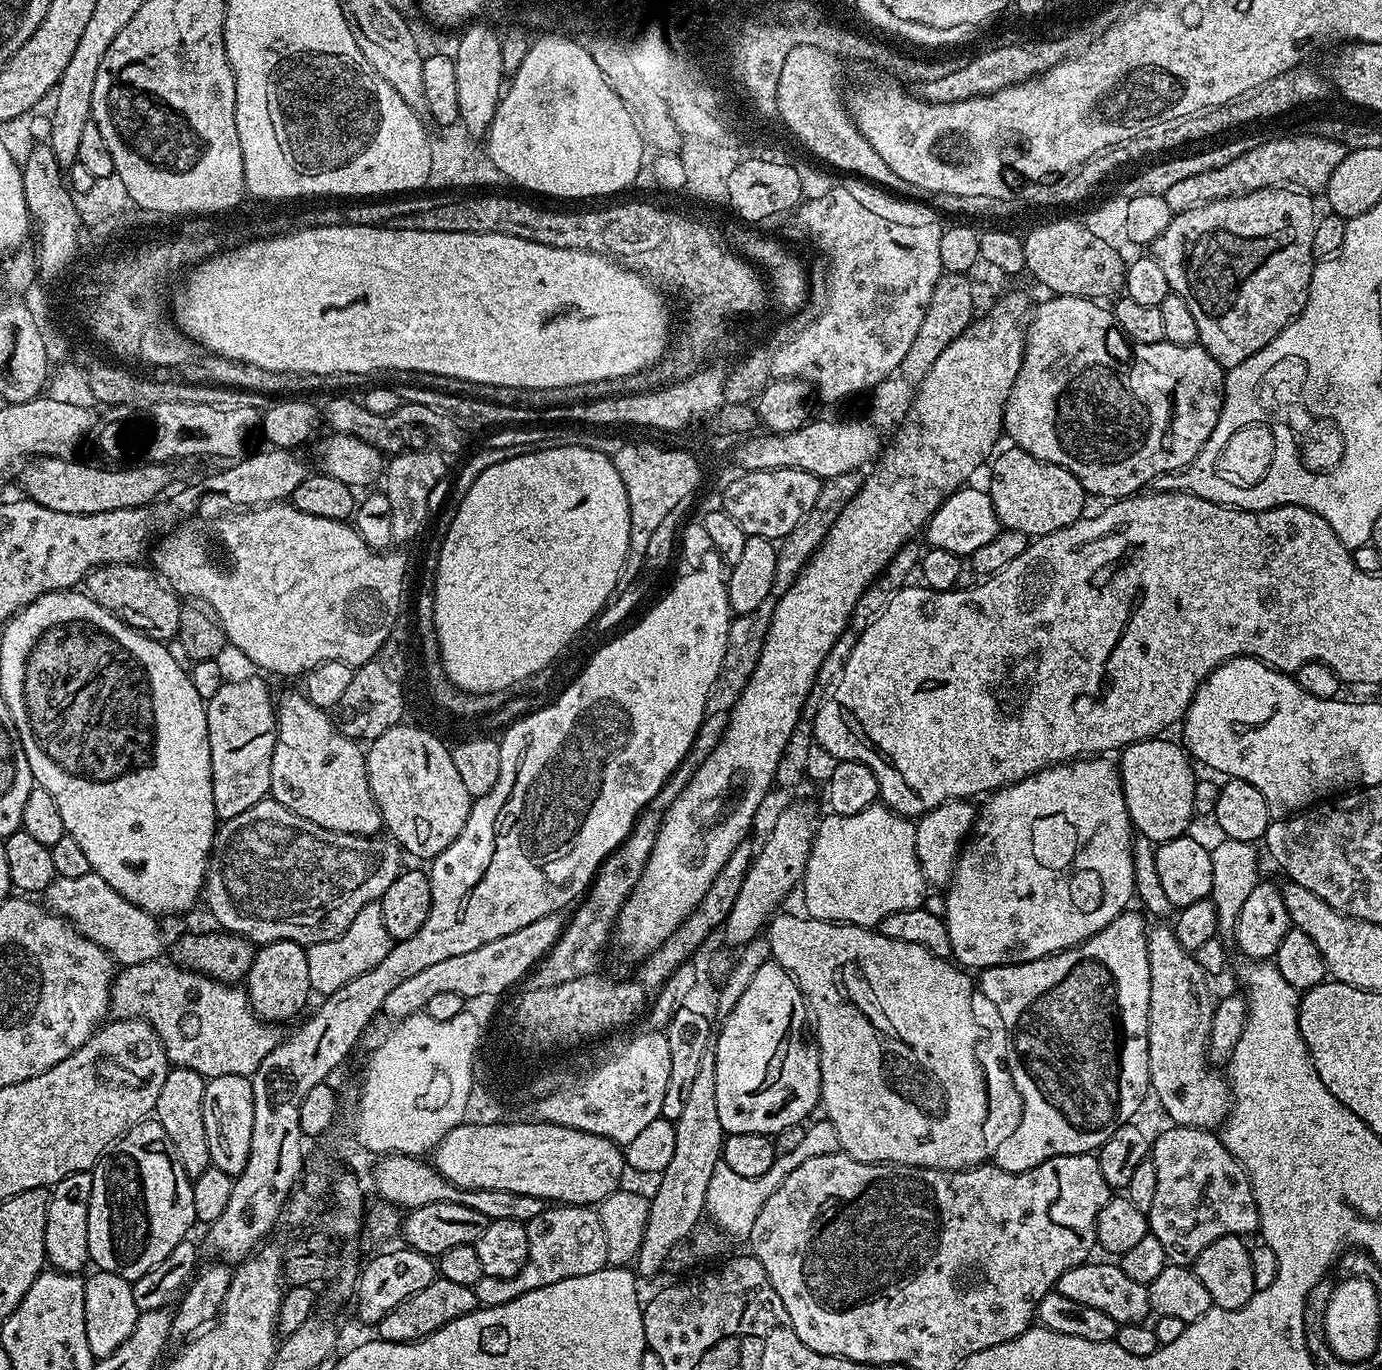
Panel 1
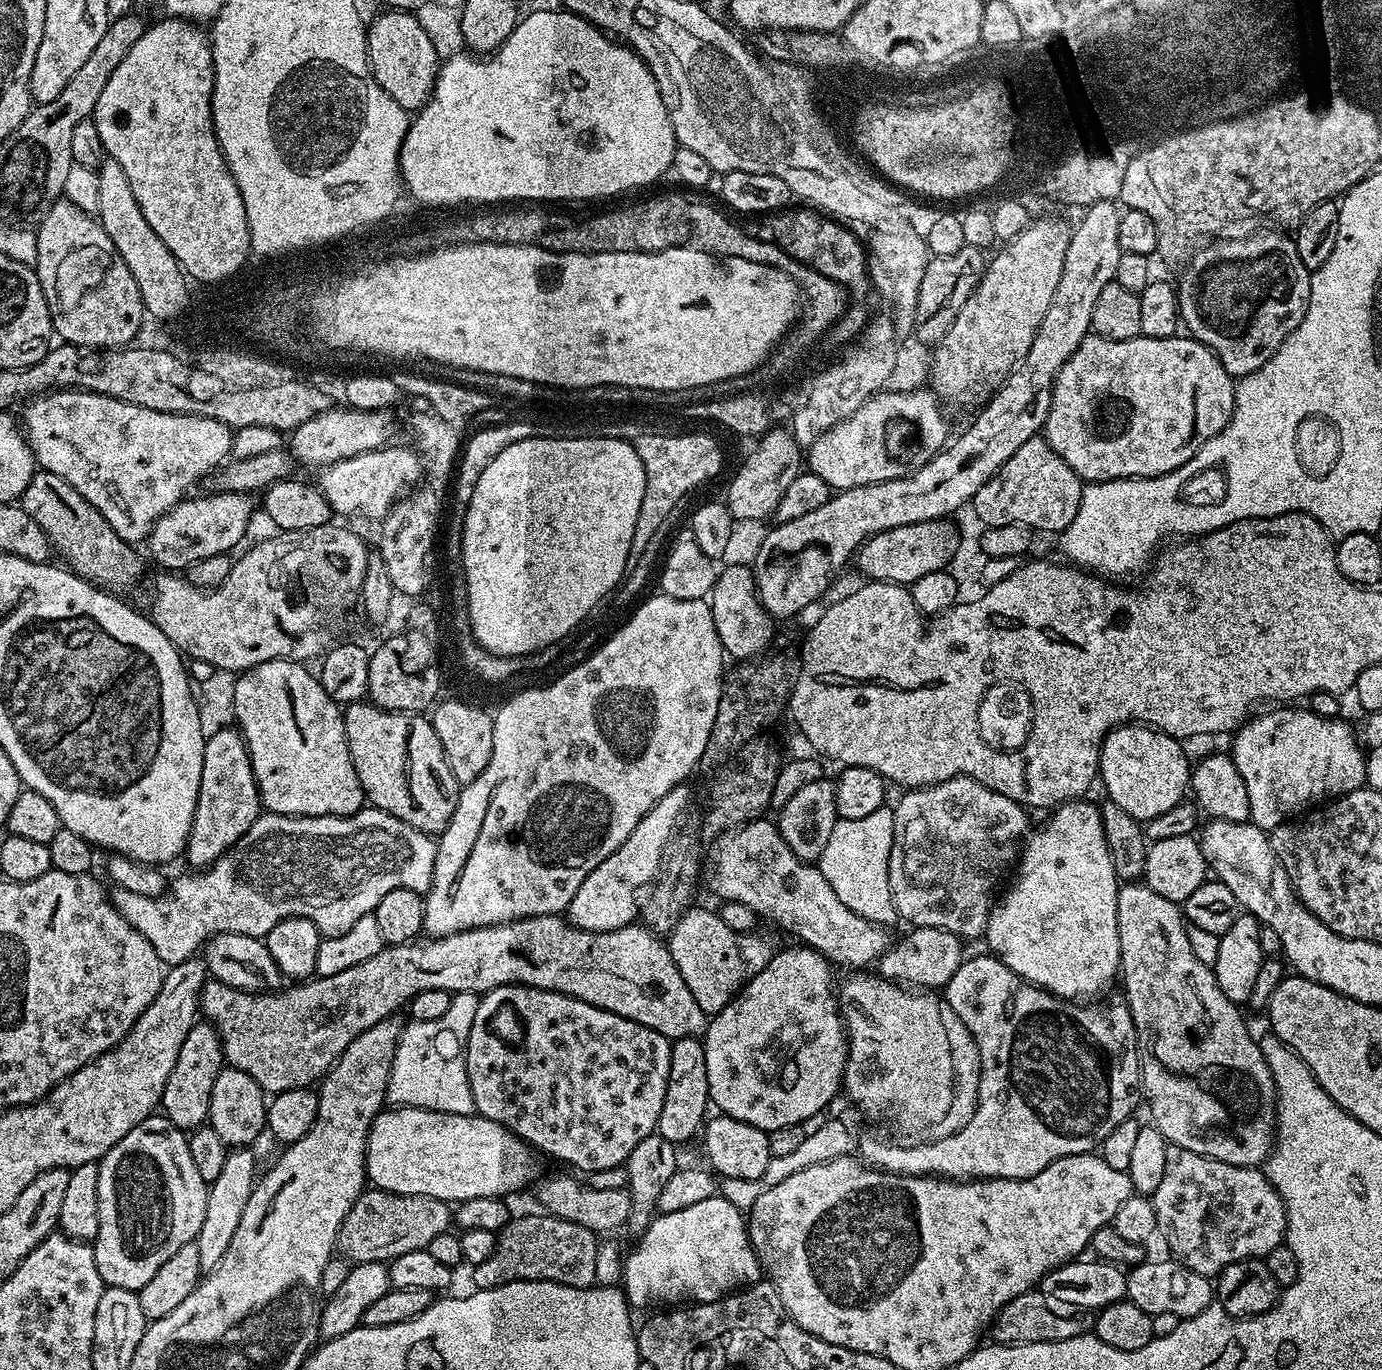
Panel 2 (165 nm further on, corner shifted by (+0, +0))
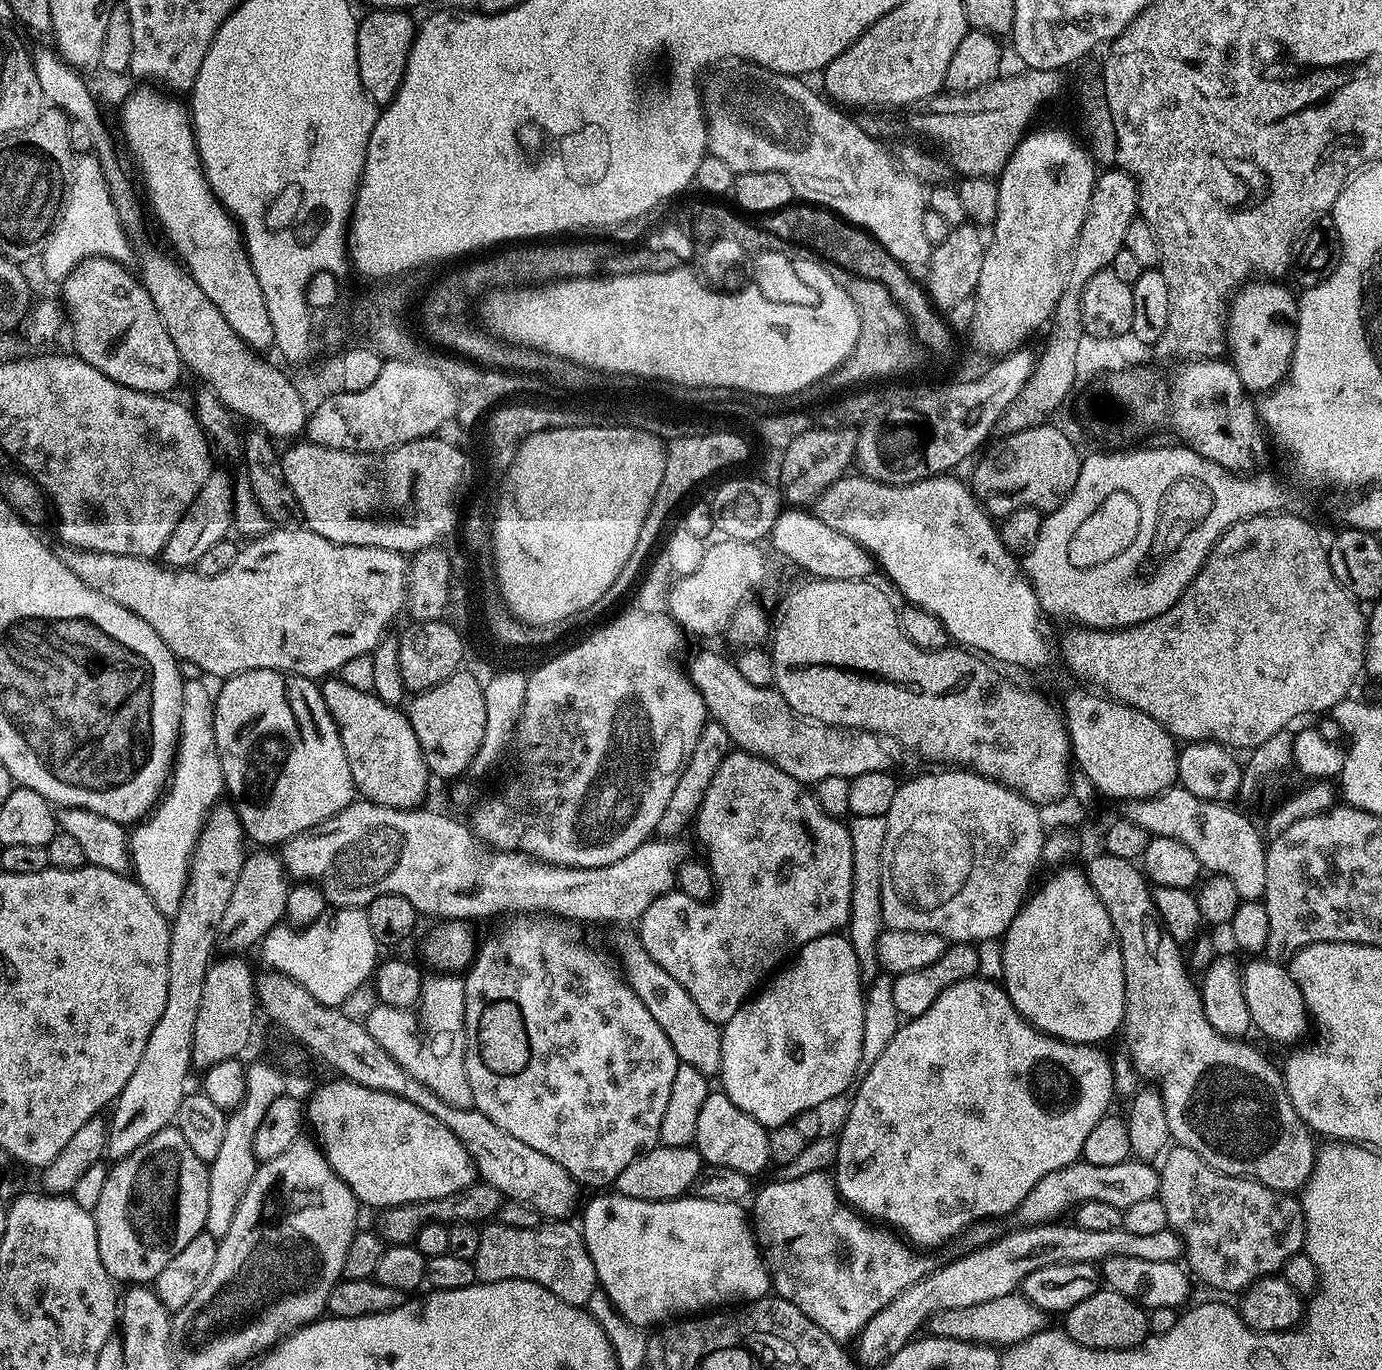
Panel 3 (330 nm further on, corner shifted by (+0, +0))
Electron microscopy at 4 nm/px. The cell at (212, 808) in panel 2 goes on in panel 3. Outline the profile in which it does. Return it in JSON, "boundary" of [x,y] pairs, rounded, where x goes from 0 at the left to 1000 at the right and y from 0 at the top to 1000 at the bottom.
{"boundary":[[[160,585],[151,596],[142,620],[139,621],[139,630],[136,631],[136,646],[132,653],[132,658],[123,677],[123,705],[120,717],[120,737],[117,743],[109,752],[106,766],[100,772],[100,779],[94,784],[94,790],[88,793],[86,800],[80,809],[81,818],[77,818],[78,834],[77,844],[83,848],[97,842],[103,834],[109,834],[114,825],[122,823],[132,807],[136,791],[136,782],[139,779],[139,761],[140,761],[140,746],[143,746],[143,734],[146,734],[146,717],[149,708],[155,700],[158,692],[158,684],[161,676],[161,667],[169,653],[172,638],[175,638],[175,629],[178,624],[177,604],[170,589]]]}

